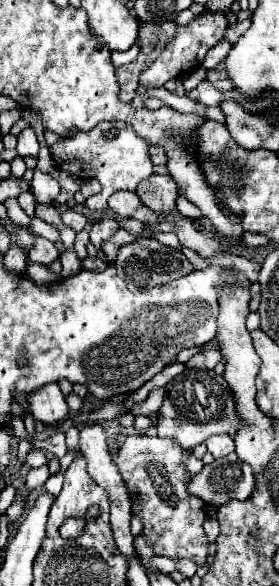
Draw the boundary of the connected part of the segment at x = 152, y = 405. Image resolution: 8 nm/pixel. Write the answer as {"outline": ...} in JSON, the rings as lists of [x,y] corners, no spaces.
{"outline":[[[159,388],[159,390],[153,390],[151,394],[149,394],[149,398],[141,404],[141,406],[133,406],[131,408],[131,414],[143,414],[143,416],[151,416],[151,414],[155,414],[155,412],[159,412],[159,408],[161,408],[161,402],[163,402],[163,394],[165,394],[165,390],[163,388]]]}

